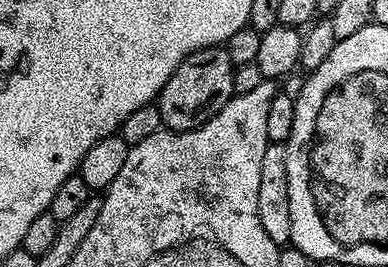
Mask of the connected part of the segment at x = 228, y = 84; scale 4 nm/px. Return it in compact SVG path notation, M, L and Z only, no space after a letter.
M225 46L205 47L192 53L178 66L176 73L172 73L172 77L168 77L164 89L158 94L156 105L162 114L163 124L171 131L191 131L204 126L235 95L234 69L235 65L229 59Z

